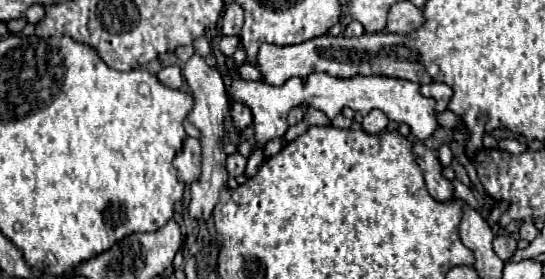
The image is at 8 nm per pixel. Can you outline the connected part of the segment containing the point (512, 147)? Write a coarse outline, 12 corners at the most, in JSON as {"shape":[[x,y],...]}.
{"shape":[[502,139],[498,148],[512,154],[520,154],[527,146],[515,139]]}

